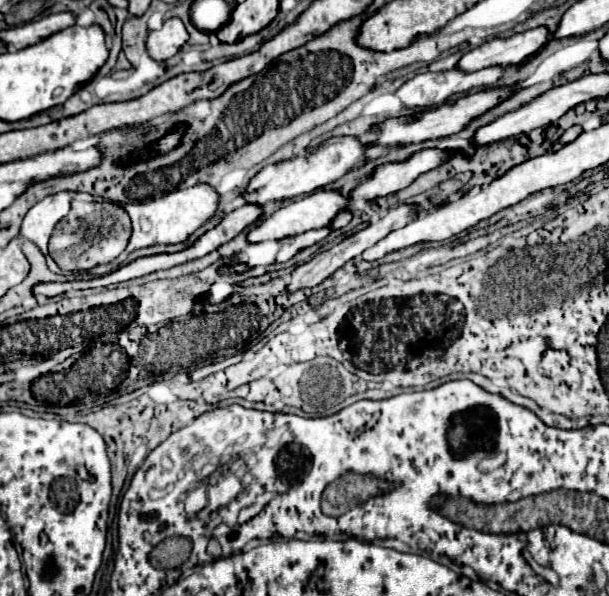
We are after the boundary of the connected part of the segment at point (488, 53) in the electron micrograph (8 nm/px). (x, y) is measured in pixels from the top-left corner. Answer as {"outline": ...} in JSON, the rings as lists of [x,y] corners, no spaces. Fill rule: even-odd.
{"outline":[[[535,27],[511,37],[495,37],[481,47],[467,51],[459,61],[457,69],[463,73],[473,73],[485,67],[521,67],[529,63],[549,41],[547,27]]]}

